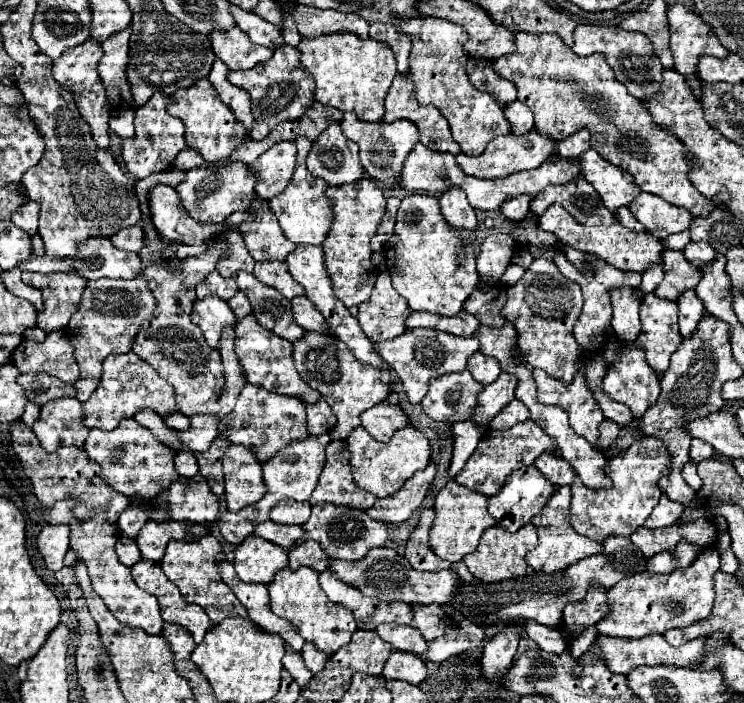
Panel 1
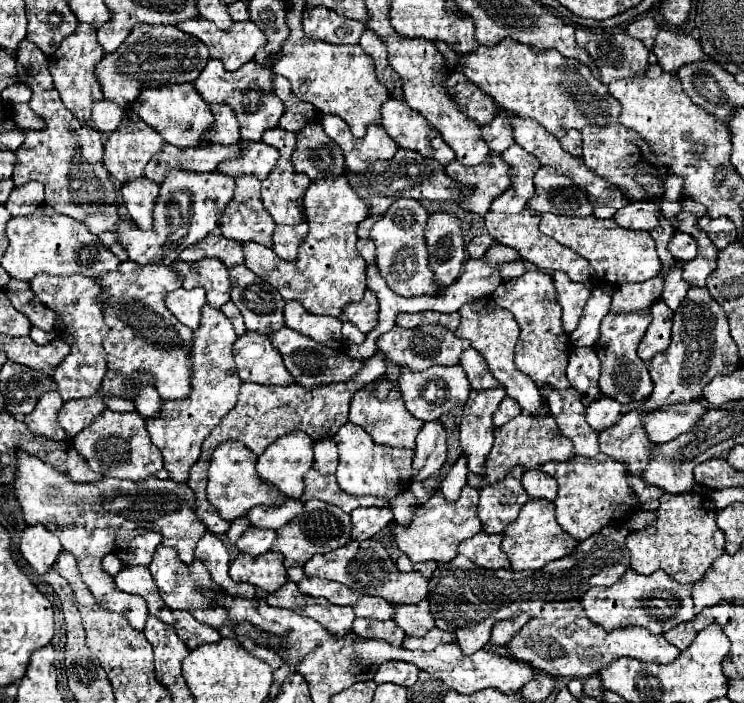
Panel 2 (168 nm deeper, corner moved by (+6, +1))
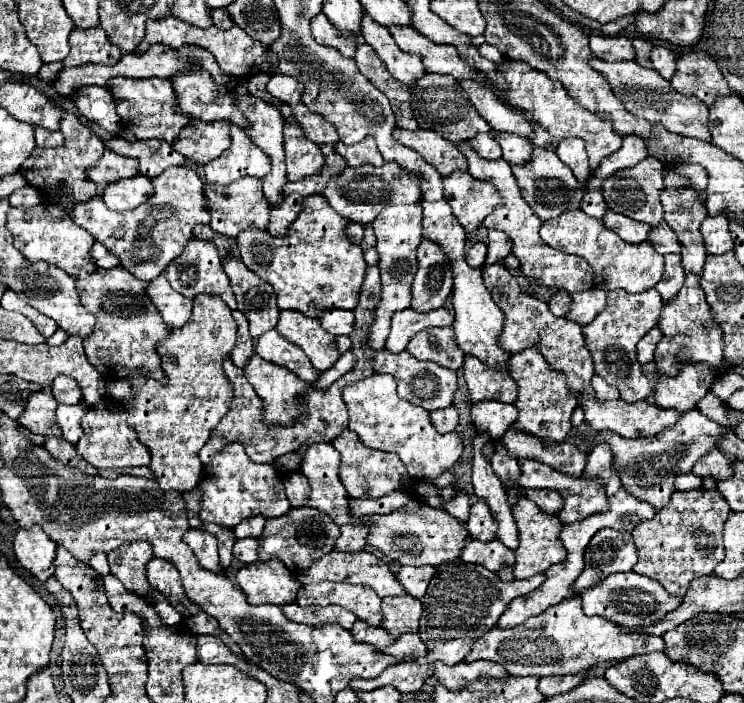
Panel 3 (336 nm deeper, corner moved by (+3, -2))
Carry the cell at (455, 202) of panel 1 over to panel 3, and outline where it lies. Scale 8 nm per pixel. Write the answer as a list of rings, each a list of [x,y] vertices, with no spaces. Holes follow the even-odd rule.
[[[424,238],[418,246],[418,264],[420,268],[412,284],[412,308],[418,312],[440,308],[454,286],[450,262],[446,262],[442,246]]]

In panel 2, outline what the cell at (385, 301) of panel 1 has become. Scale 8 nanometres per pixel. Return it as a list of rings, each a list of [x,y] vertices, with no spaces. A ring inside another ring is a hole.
[[[371,289],[365,291],[365,297],[357,303],[349,303],[343,307],[341,321],[351,321],[361,333],[369,333],[377,325],[377,313],[379,313],[379,303],[375,299],[375,293]]]

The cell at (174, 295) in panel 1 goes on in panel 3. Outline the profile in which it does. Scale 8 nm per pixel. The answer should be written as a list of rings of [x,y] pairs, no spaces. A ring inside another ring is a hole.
[[[124,266],[96,270],[76,280],[82,306],[96,316],[96,328],[84,342],[86,358],[106,380],[120,380],[128,378],[132,372],[138,372],[154,378],[156,382],[166,382],[156,346],[162,338],[166,338],[166,334],[170,334],[172,328],[162,322],[156,306],[150,298],[146,298],[148,284],[150,282],[134,278]]]

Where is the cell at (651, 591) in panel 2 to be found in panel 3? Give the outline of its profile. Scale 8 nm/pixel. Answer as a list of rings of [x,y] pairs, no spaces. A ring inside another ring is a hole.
[[[624,572],[624,574],[610,574],[600,584],[588,588],[582,596],[582,610],[588,616],[602,616],[610,622],[616,622],[620,626],[626,626],[630,630],[642,630],[654,626],[654,622],[660,622],[666,618],[668,612],[676,610],[682,604],[682,598],[666,594],[666,588],[652,578],[640,576],[636,572]]]

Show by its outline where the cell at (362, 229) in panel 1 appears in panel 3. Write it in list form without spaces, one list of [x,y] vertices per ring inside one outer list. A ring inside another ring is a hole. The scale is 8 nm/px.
[[[312,194],[310,198],[306,198],[302,214],[292,222],[288,236],[274,238],[266,230],[244,230],[236,240],[242,262],[274,288],[278,306],[282,310],[298,310],[310,318],[320,318],[330,308],[354,310],[360,298],[360,288],[366,276],[366,262],[362,258],[362,248],[346,238],[346,226],[346,218],[336,214],[326,198],[322,198],[322,194]]]

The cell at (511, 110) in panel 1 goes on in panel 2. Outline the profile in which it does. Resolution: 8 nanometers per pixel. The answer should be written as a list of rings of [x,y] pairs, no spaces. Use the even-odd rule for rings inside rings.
[[[505,113],[497,115],[489,125],[481,127],[481,137],[491,147],[491,151],[497,151],[497,153],[503,153],[511,143],[515,143],[511,137],[511,125],[507,123]]]

